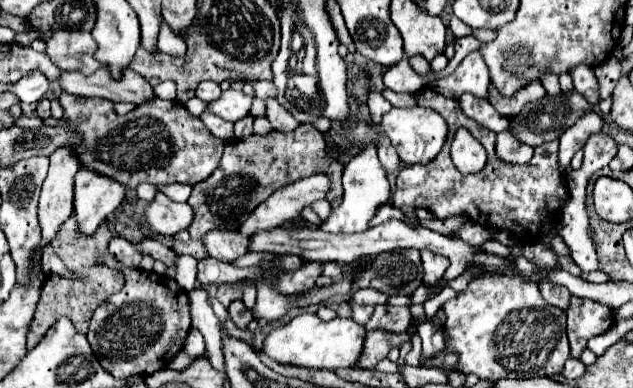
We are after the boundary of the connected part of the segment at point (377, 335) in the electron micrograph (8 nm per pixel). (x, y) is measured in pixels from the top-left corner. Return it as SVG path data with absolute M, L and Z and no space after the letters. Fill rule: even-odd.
M409 326L407 332L387 332L387 330L371 330L365 338L365 352L361 354L361 360L357 362L359 368L373 368L377 362L387 358L391 348L401 348L405 342L411 340L415 332L415 326Z

